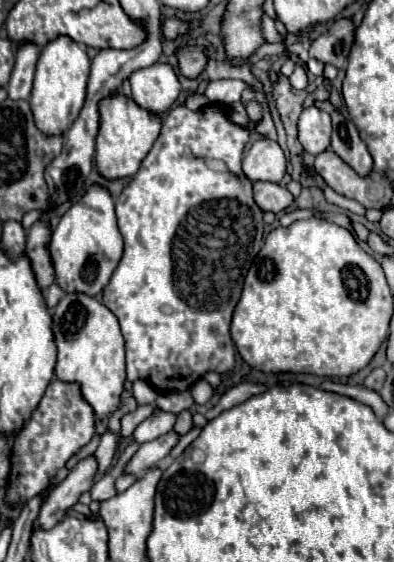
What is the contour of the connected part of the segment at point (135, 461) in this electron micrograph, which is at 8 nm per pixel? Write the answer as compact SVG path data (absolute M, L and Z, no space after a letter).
M169 432L169 434L163 434L157 440L141 444L139 450L133 454L133 458L127 462L123 472L133 474L133 476L141 476L149 468L157 466L157 462L163 460L171 452L171 448L177 444L177 440L179 440L179 436L175 432Z

